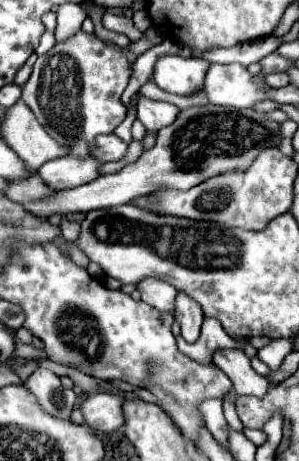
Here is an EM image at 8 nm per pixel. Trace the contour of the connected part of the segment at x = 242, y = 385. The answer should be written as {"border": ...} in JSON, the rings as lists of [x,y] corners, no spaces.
{"border":[[[224,349],[214,355],[214,363],[230,377],[234,383],[234,391],[238,395],[254,395],[264,397],[276,383],[270,381],[270,377],[258,375],[250,367],[250,359],[242,351]]]}

